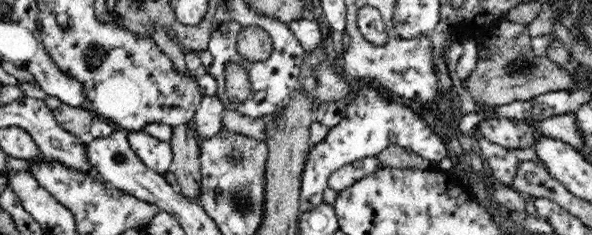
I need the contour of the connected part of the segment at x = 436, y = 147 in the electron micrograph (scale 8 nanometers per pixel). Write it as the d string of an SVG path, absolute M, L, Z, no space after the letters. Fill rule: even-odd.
M363 80L363 85L364 88L359 90L357 87L347 99L344 120L330 128L326 138L312 146L308 153L299 194L302 213L323 203L324 190L329 187L328 178L333 172L355 160L376 157L390 145L402 146L434 162L440 162L448 156L446 141L435 134L421 116L400 102L382 97L369 81Z

